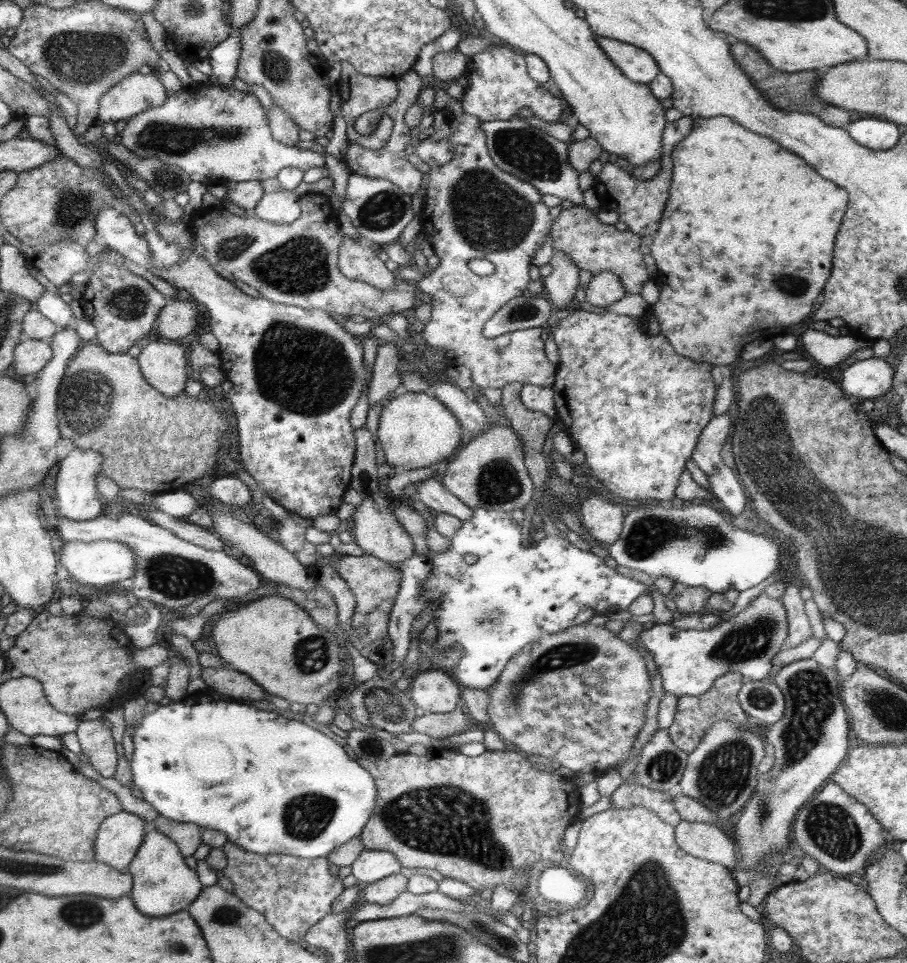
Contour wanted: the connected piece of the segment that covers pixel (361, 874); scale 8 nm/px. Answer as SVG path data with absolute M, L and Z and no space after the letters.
M365 848L351 865L352 876L355 876L362 886L398 874L401 870L401 863L396 856L386 850Z

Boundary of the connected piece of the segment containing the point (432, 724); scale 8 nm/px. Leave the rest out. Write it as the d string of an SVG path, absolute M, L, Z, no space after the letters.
M457 706L449 713L419 712L412 722L412 730L441 739L469 730L473 724L466 710L462 706Z

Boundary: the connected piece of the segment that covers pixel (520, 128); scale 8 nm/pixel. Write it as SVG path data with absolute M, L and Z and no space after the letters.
M522 116L511 120L486 121L481 125L486 133L486 144L490 157L504 172L529 182L540 194L552 194L575 205L584 205L582 190L578 186L578 171L568 161L569 145L550 136L540 128L534 128Z

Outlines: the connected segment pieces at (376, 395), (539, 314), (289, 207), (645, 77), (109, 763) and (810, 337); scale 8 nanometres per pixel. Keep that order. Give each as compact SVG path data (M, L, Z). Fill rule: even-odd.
M379 341L377 358L372 370L373 377L367 394L370 407L384 402L390 396L398 397L405 394L404 382L397 369L400 362L399 354L400 349L394 342Z
M537 294L518 295L500 307L485 324L483 336L494 339L506 333L519 332L528 328L542 328L552 315L552 303Z
M284 188L265 193L250 213L276 224L290 224L301 215L299 197L296 192Z
M594 35L594 38L604 54L612 60L612 64L632 82L646 85L660 73L652 55L640 47L604 36Z
M99 719L80 720L76 734L81 752L88 757L94 770L104 778L112 778L117 771L118 753L110 728Z
M808 329L802 336L802 346L806 353L826 368L834 368L855 351L863 347L872 348L873 344L873 341L864 341L851 334L836 337L820 330Z

